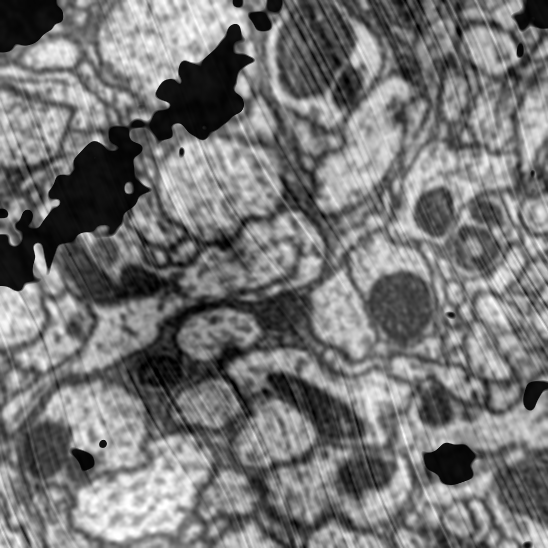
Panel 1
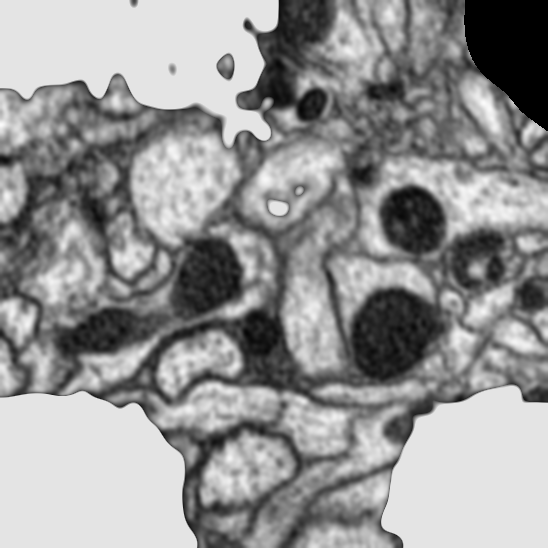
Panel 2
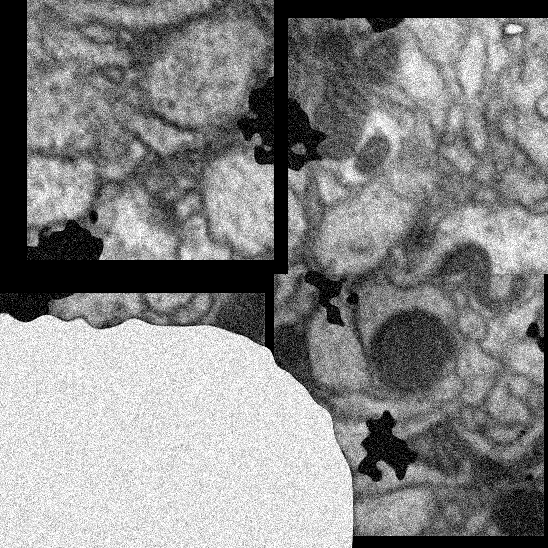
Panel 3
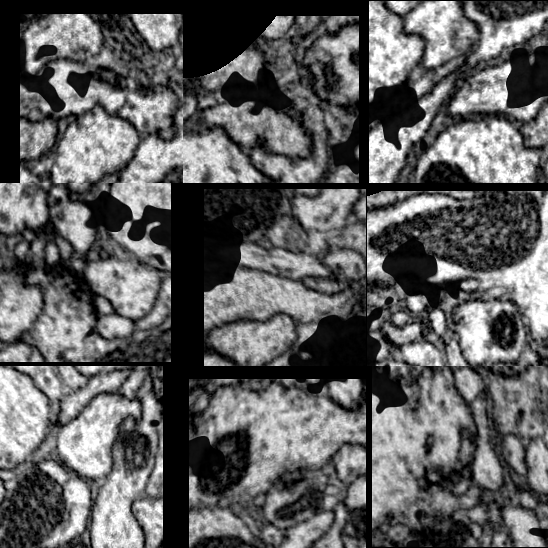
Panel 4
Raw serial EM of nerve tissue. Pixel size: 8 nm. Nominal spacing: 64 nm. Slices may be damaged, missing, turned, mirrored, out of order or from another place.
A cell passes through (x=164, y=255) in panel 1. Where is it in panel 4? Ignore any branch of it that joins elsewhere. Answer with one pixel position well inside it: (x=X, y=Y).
(x=113, y=327)

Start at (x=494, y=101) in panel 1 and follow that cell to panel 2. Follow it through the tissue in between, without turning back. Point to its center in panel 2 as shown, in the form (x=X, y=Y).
(x=473, y=142)

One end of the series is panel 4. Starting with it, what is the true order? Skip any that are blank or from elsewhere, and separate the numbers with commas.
4, 2, 3, 1

